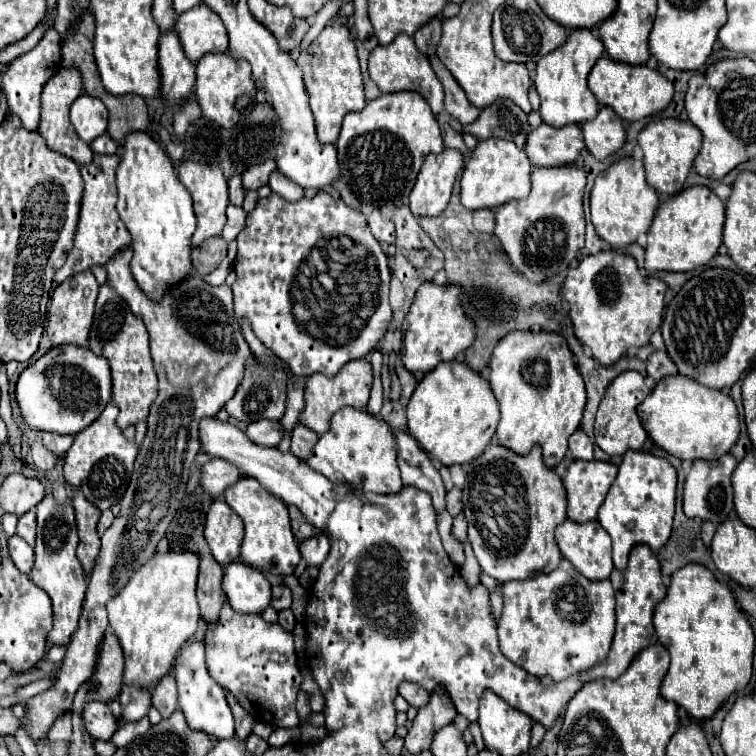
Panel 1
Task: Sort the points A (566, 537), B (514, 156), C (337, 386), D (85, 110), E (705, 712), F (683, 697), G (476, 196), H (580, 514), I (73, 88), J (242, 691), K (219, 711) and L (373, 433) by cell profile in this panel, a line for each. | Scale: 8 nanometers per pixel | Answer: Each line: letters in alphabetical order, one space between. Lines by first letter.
A
B G
C
D
E F
H
I
J
K
L

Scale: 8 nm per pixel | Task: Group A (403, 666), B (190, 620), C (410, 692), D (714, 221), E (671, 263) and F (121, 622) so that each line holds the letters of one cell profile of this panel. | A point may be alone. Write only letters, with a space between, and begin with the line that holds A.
A
B F
C
D E

